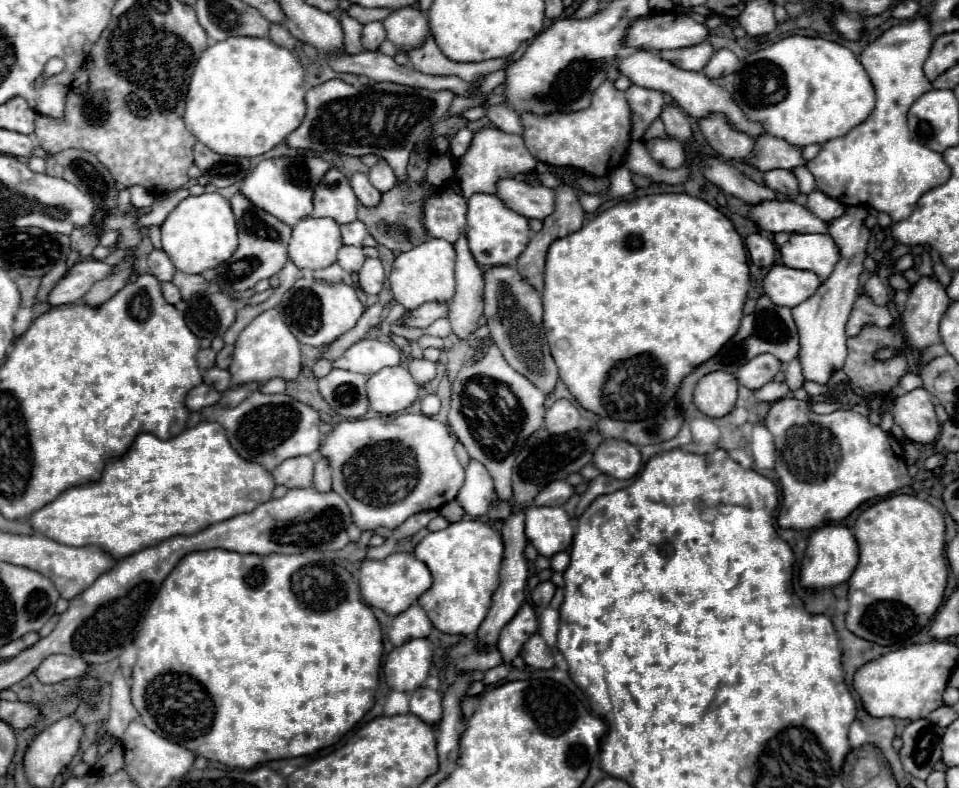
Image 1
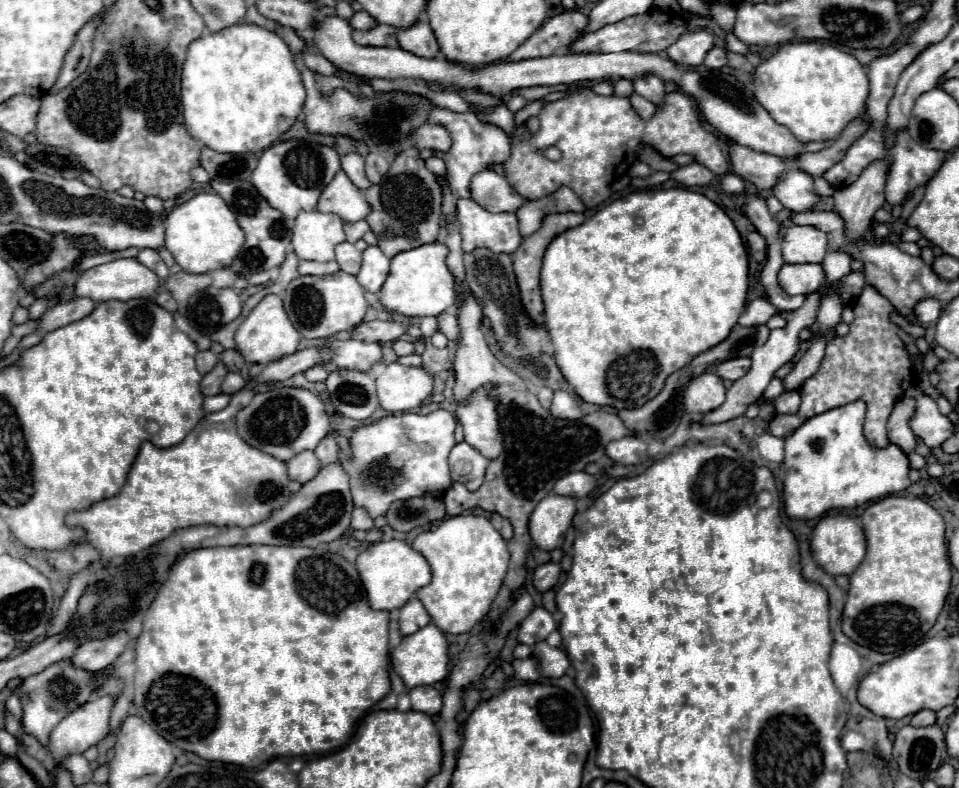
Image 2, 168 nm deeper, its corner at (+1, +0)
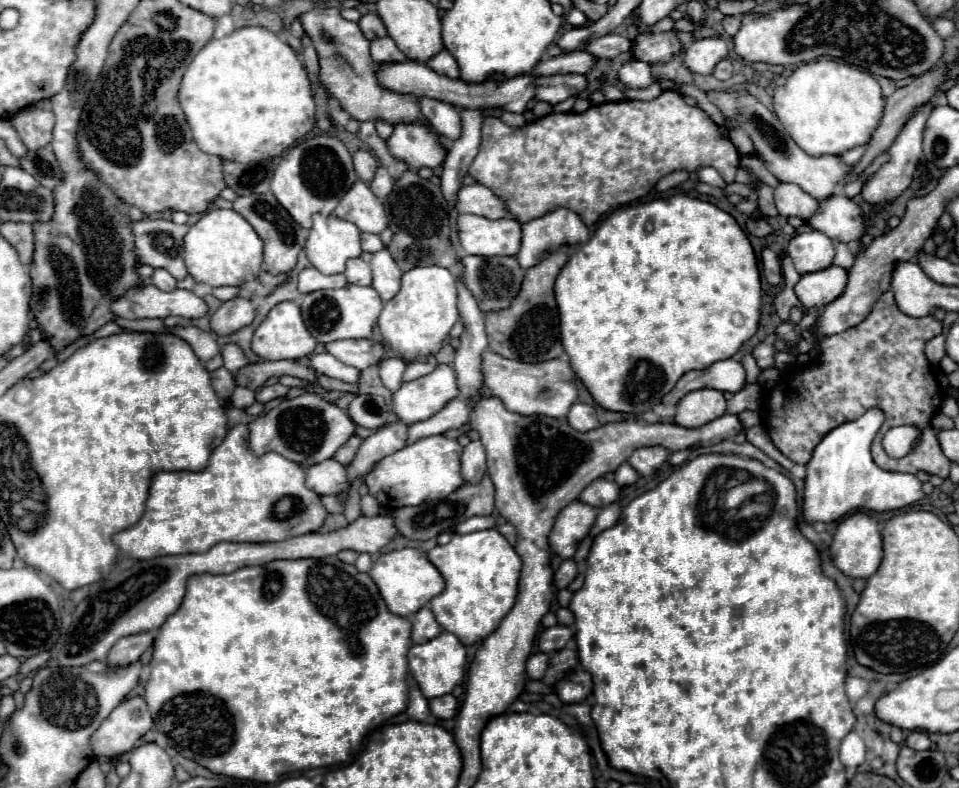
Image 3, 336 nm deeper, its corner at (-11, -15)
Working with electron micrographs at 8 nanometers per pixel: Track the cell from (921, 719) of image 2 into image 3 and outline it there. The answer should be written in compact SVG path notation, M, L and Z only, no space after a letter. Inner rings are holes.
M914 731L914 733L910 733L910 735L906 737L904 745L906 745L906 747L912 747L914 751L926 751L926 749L930 749L932 741L928 739L926 733L922 733L922 731Z

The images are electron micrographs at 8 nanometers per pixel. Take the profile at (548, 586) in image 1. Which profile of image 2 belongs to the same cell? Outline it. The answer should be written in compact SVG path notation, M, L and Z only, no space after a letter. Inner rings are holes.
M548 562L548 564L542 564L542 566L536 568L532 584L538 592L546 592L558 582L558 576L560 576L560 564Z

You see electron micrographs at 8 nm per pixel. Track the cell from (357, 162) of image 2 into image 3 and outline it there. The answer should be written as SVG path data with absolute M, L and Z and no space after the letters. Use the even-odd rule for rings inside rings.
M358 149L358 151L354 151L354 169L356 169L356 173L358 173L358 177L362 181L370 183L374 173L376 173L376 169L378 169L378 161L370 151Z

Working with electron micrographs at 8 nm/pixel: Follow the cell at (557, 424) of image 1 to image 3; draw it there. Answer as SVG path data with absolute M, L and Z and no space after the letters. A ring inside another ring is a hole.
M574 403L570 407L570 413L566 419L568 419L570 427L574 427L576 431L590 431L590 429L598 427L596 409L592 405L586 405L586 403Z

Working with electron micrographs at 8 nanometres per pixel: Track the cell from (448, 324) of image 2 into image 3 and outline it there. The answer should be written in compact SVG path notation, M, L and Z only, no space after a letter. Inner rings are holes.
M486 351L482 361L482 371L490 395L498 397L504 403L504 407L512 413L562 419L568 415L572 403L576 403L578 399L578 389L574 383L576 375L570 363L562 359L552 359L544 363L524 363L524 361L504 359L492 351Z

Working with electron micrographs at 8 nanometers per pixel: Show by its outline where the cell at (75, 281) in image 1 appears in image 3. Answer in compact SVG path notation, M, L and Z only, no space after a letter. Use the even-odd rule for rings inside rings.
M144 285L132 287L124 297L114 299L112 311L126 319L166 319L170 315L198 319L208 313L208 305L188 289L174 289L166 293L154 285Z

